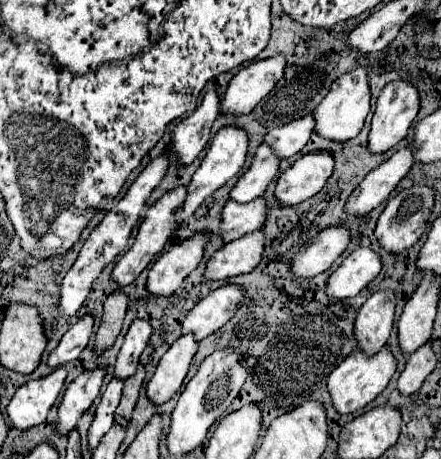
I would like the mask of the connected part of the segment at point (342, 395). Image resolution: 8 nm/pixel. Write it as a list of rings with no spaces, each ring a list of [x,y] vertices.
[[[383,347],[375,357],[363,357],[359,349],[355,349],[341,365],[337,365],[327,377],[327,391],[331,395],[331,403],[339,415],[349,415],[365,405],[369,405],[389,383],[395,373],[395,357],[389,347]]]

